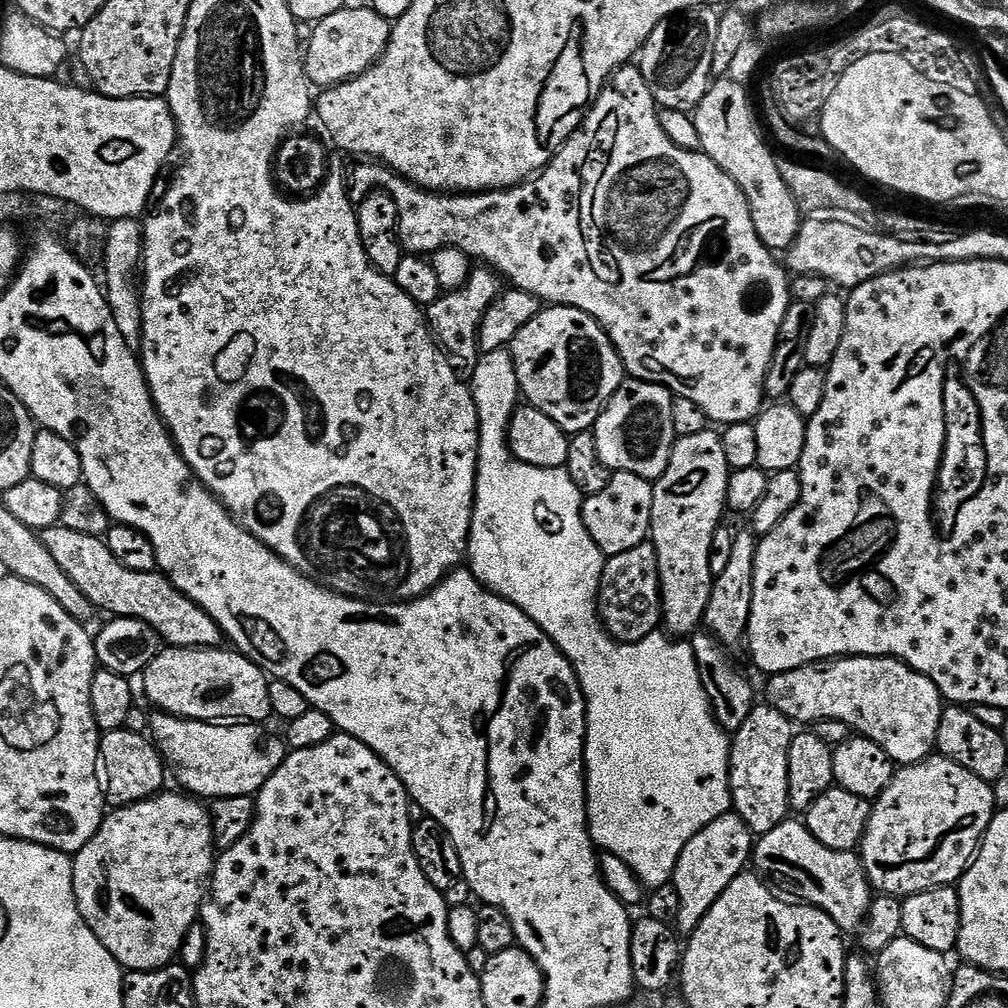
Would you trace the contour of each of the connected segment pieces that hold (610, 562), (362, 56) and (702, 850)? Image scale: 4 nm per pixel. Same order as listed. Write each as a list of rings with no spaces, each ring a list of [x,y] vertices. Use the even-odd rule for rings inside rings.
[[[651,542],[634,546],[634,550],[625,550],[622,554],[614,554],[604,561],[602,578],[600,579],[600,621],[608,629],[608,633],[616,640],[633,644],[657,631],[662,624],[662,605],[660,602],[660,575],[658,574],[658,554]]]
[[[345,6],[330,14],[330,18],[315,21],[313,28],[316,29],[309,40],[307,37],[303,53],[304,73],[308,76],[308,83],[320,90],[345,84],[347,80],[361,76],[368,68],[374,67],[392,36],[392,24],[370,6]]]
[[[733,811],[722,818],[714,818],[710,826],[698,830],[698,834],[694,834],[690,842],[686,842],[686,850],[682,850],[676,873],[672,876],[672,883],[678,890],[678,899],[682,901],[682,910],[678,912],[676,919],[681,933],[691,934],[696,929],[698,922],[702,922],[702,918],[710,910],[710,906],[718,902],[722,890],[726,890],[726,886],[730,886],[730,882],[734,882],[734,878],[738,878],[740,873],[749,867],[753,856],[752,831]]]

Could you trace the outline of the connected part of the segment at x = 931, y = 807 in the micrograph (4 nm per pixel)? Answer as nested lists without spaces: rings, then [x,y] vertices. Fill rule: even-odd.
[[[933,754],[926,760],[920,760],[917,764],[906,764],[897,767],[892,773],[890,786],[886,786],[884,793],[876,797],[872,806],[872,813],[868,819],[868,825],[864,831],[864,837],[860,839],[858,855],[864,862],[864,873],[868,876],[868,883],[872,885],[877,893],[897,898],[913,896],[922,890],[946,888],[955,885],[964,876],[968,865],[972,863],[979,849],[980,842],[983,840],[986,830],[997,811],[998,805],[993,785],[989,781],[978,778],[978,774],[970,774],[970,770],[958,766],[958,762],[950,762],[945,756]]]

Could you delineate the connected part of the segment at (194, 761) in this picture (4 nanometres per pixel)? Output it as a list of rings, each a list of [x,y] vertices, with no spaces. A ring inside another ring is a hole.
[[[156,710],[148,717],[148,732],[167,771],[176,775],[179,787],[204,802],[235,796],[255,797],[266,786],[270,774],[282,766],[286,755],[285,741],[256,722],[187,720]]]

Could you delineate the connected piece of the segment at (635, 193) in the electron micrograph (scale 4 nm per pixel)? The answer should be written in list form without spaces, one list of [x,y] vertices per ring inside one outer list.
[[[625,66],[619,68],[617,72],[612,74],[607,84],[600,89],[598,95],[593,99],[590,107],[587,109],[584,123],[576,129],[576,133],[570,137],[565,144],[557,150],[556,157],[546,165],[543,172],[527,179],[523,184],[517,184],[515,188],[498,188],[495,192],[474,192],[471,194],[445,194],[442,192],[429,192],[427,188],[419,188],[416,184],[411,184],[409,180],[402,176],[397,176],[391,168],[385,168],[379,162],[364,162],[361,168],[356,168],[352,172],[352,180],[350,176],[350,195],[353,201],[359,202],[367,198],[372,192],[385,192],[390,194],[390,198],[394,198],[394,206],[398,206],[398,234],[400,235],[400,244],[404,247],[405,253],[408,254],[431,254],[442,250],[443,248],[457,248],[462,250],[474,262],[487,266],[496,273],[497,276],[503,278],[511,287],[521,288],[526,294],[534,294],[545,305],[563,306],[565,308],[577,308],[586,314],[590,314],[590,318],[594,318],[602,326],[602,330],[606,330],[606,334],[610,338],[610,342],[614,342],[614,346],[618,350],[618,354],[624,363],[624,371],[631,379],[645,380],[651,384],[661,384],[663,388],[672,391],[673,396],[681,396],[682,398],[692,399],[696,405],[702,409],[702,414],[706,414],[709,421],[716,426],[727,426],[730,424],[747,424],[755,421],[760,415],[766,404],[764,394],[764,383],[766,382],[766,374],[772,365],[774,358],[774,350],[778,342],[778,330],[782,326],[782,318],[786,318],[786,310],[790,303],[790,276],[787,271],[775,260],[773,249],[767,248],[762,242],[762,238],[758,238],[758,230],[754,230],[754,218],[750,218],[750,206],[746,202],[746,198],[742,194],[742,190],[723,170],[717,166],[707,156],[704,151],[697,150],[691,152],[682,146],[674,146],[674,142],[670,142],[670,138],[666,138],[666,130],[662,130],[660,125],[660,113],[656,99],[650,94],[650,86],[646,86],[646,82],[642,78],[639,67]]]

